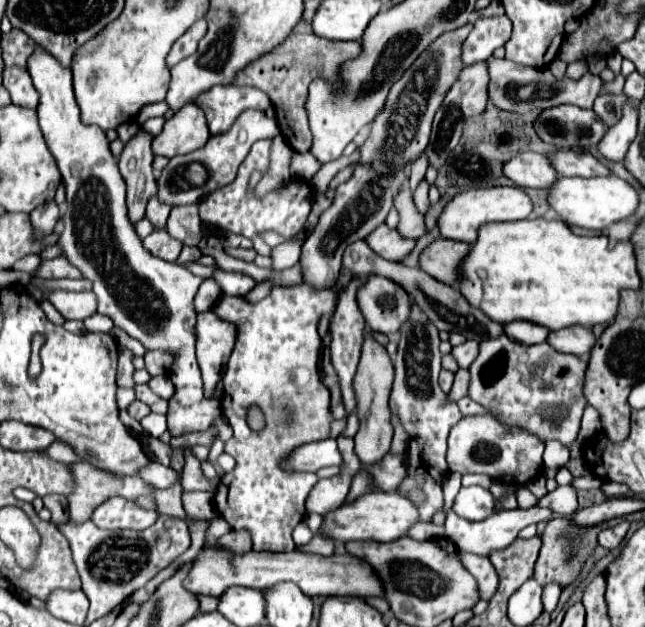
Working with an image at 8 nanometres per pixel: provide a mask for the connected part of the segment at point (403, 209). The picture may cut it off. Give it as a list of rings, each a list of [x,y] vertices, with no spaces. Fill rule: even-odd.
[[[404,185],[404,187],[396,193],[394,207],[396,207],[398,213],[400,213],[400,227],[398,227],[400,235],[412,237],[412,239],[418,239],[418,237],[426,235],[426,223],[424,223],[424,217],[416,211],[414,203],[410,203],[410,191],[408,191],[408,185]]]

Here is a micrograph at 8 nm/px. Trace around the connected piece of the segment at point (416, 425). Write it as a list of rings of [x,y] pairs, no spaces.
[[[412,301],[410,321],[400,329],[398,357],[394,361],[396,379],[394,379],[392,395],[390,395],[390,411],[400,417],[404,429],[410,435],[408,475],[412,475],[426,493],[426,501],[422,505],[418,505],[420,521],[430,521],[430,517],[444,503],[444,499],[442,499],[444,497],[442,495],[442,479],[448,473],[446,459],[444,459],[446,439],[448,439],[450,427],[456,425],[462,417],[456,403],[446,403],[446,395],[438,385],[440,359],[442,359],[442,353],[438,351],[438,345],[440,345],[438,329],[428,321],[424,311]]]

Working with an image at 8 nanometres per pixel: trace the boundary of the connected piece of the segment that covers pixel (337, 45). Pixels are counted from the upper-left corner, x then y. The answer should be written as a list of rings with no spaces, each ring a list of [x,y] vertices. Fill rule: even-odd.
[[[292,31],[284,43],[274,47],[272,51],[264,53],[260,59],[248,63],[232,81],[232,85],[238,87],[258,87],[264,93],[268,93],[274,111],[276,111],[276,121],[280,127],[282,137],[288,141],[288,145],[298,151],[298,153],[308,153],[310,151],[310,127],[308,127],[308,115],[306,115],[306,97],[308,97],[308,85],[314,79],[324,79],[326,83],[332,85],[336,93],[342,91],[344,81],[340,75],[340,65],[348,59],[354,59],[362,53],[362,43],[360,41],[332,41],[332,39],[322,39],[314,33],[302,33],[302,31]]]

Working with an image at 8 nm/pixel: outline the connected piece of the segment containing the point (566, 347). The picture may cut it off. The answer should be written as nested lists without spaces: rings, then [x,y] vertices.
[[[568,327],[560,331],[550,331],[546,343],[552,345],[560,353],[572,353],[572,355],[582,355],[592,349],[594,345],[594,335],[586,327]]]

